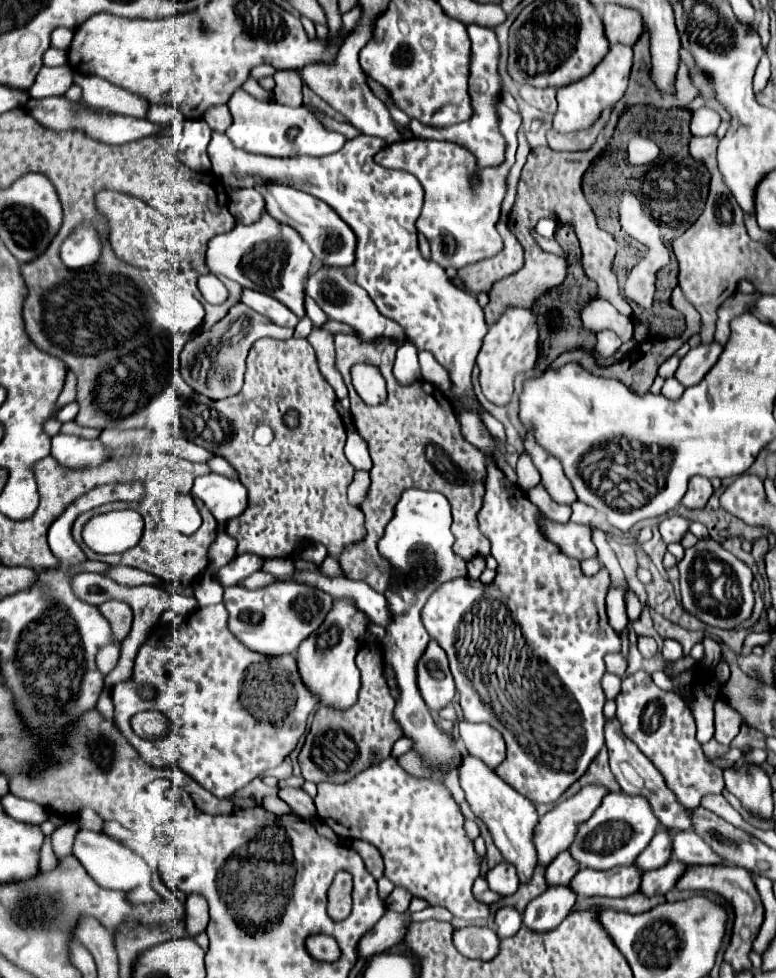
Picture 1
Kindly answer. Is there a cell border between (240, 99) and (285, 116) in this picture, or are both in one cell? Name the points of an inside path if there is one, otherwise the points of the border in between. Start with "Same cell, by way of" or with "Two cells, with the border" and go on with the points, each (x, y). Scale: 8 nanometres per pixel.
Same cell, by way of (260, 113)

